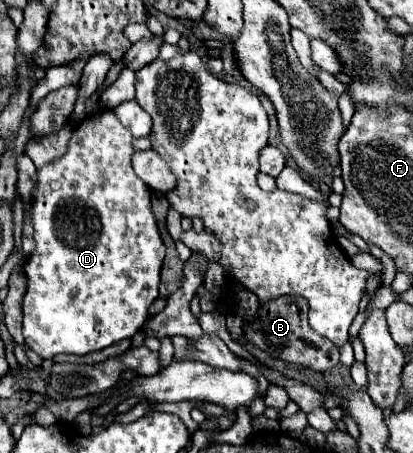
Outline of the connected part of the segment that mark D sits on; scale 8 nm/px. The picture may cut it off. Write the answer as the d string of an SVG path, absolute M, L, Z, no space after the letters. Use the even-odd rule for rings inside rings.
M103 111L103 113L87 115L83 121L79 121L79 125L73 129L73 137L67 145L65 155L61 155L59 159L53 159L51 163L47 163L43 169L37 171L37 183L35 183L33 197L27 209L27 217L31 219L33 229L35 229L33 237L37 245L25 265L29 287L23 297L23 337L29 349L33 349L43 359L51 359L59 353L87 355L93 351L101 351L113 343L119 343L121 339L133 337L145 325L149 317L149 305L159 295L159 273L161 273L161 263L165 257L165 245L161 241L157 221L151 211L151 189L133 171L133 165L131 165L133 155L135 155L135 147L133 147L133 135L129 133L129 129L125 129L121 121L117 121L117 115L113 111Z

